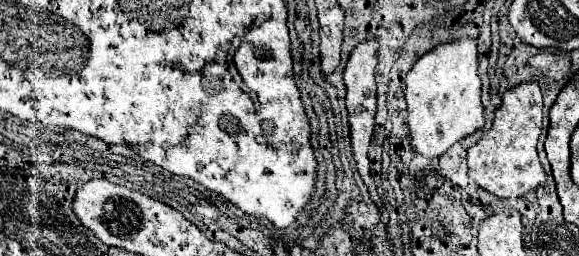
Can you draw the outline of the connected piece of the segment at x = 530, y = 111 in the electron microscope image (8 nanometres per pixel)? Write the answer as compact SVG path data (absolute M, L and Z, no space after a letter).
M521 82L503 94L501 106L495 110L493 126L469 152L469 176L497 198L519 198L541 186L547 178L537 156L537 138L541 134L541 90L537 82Z

